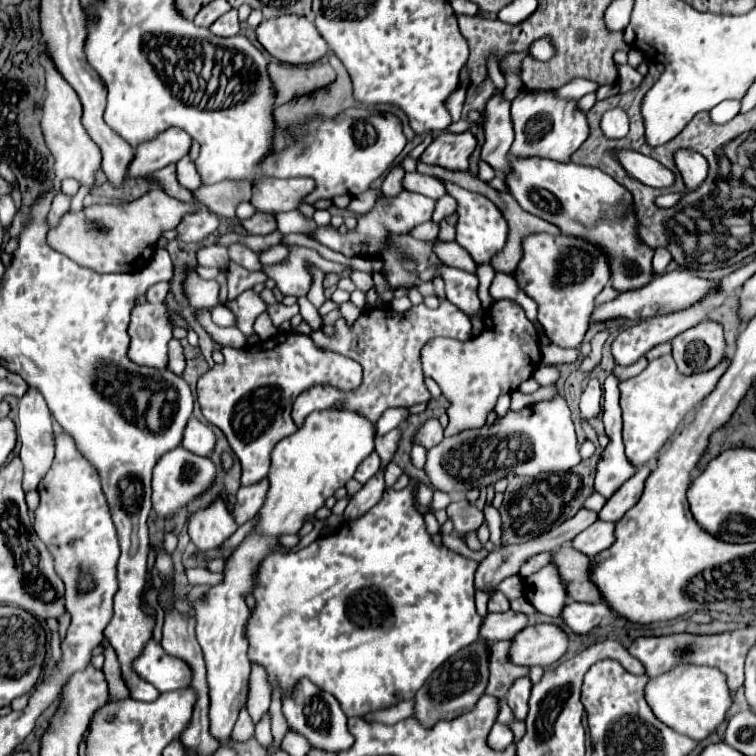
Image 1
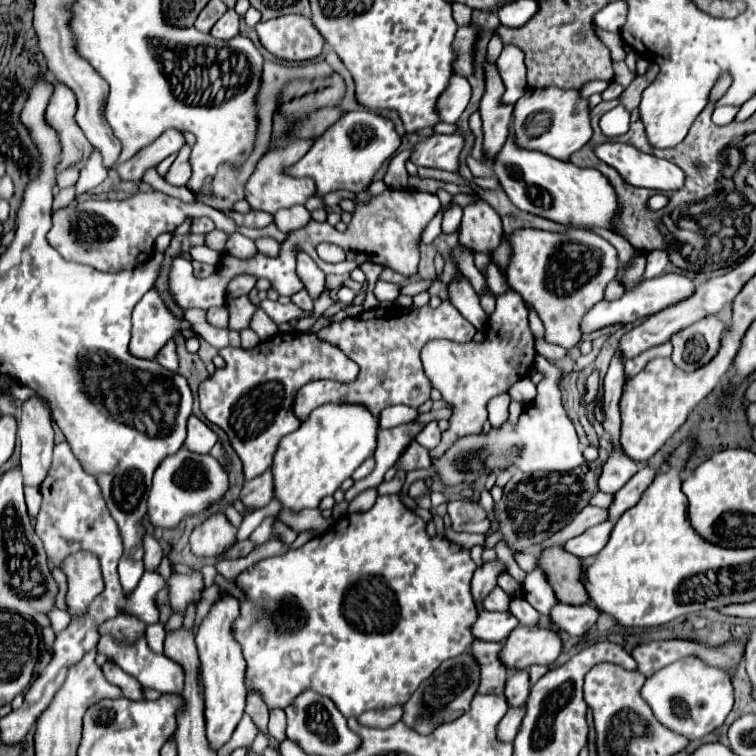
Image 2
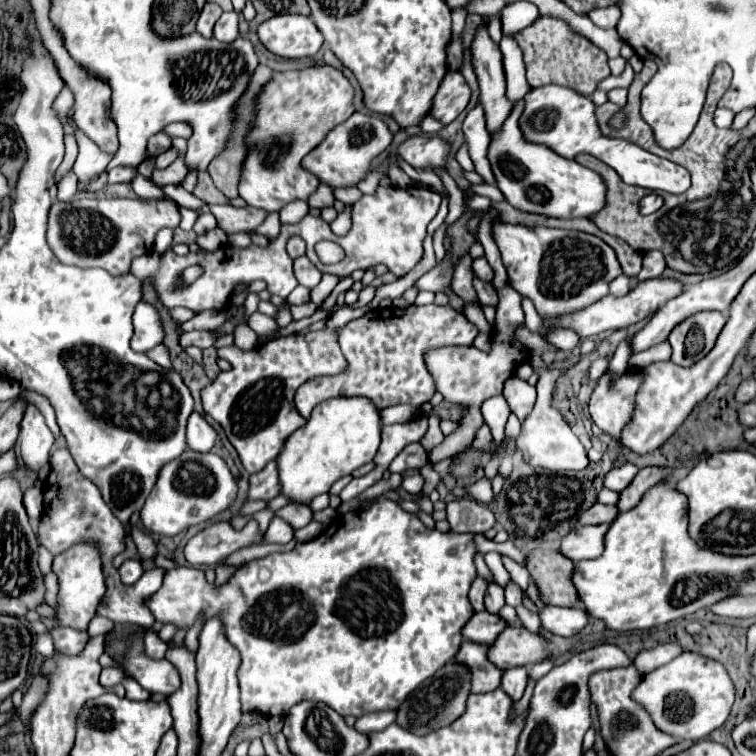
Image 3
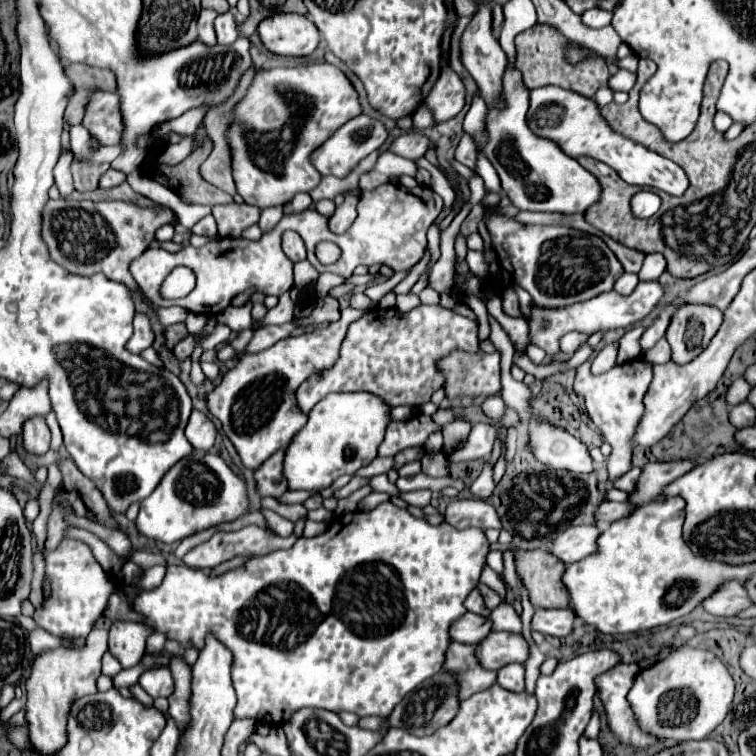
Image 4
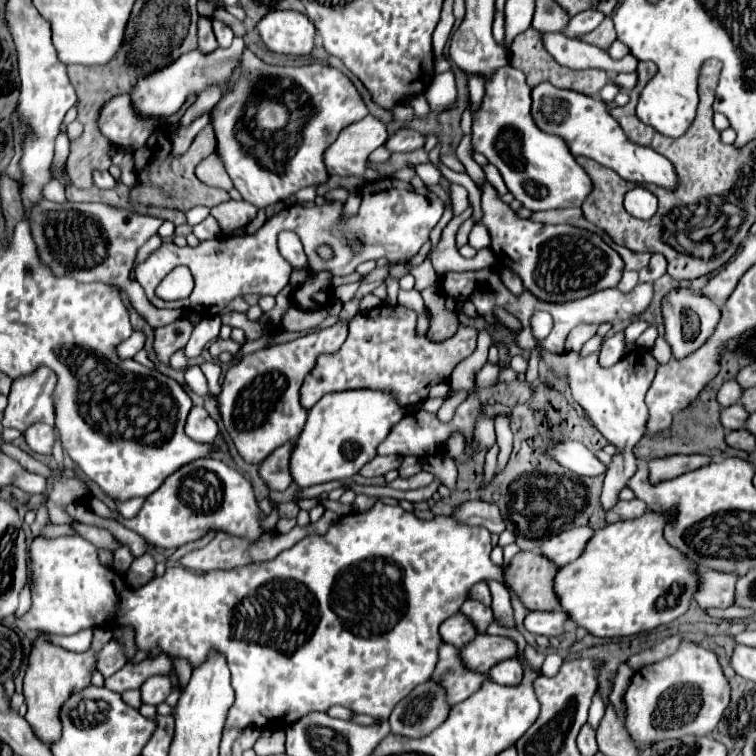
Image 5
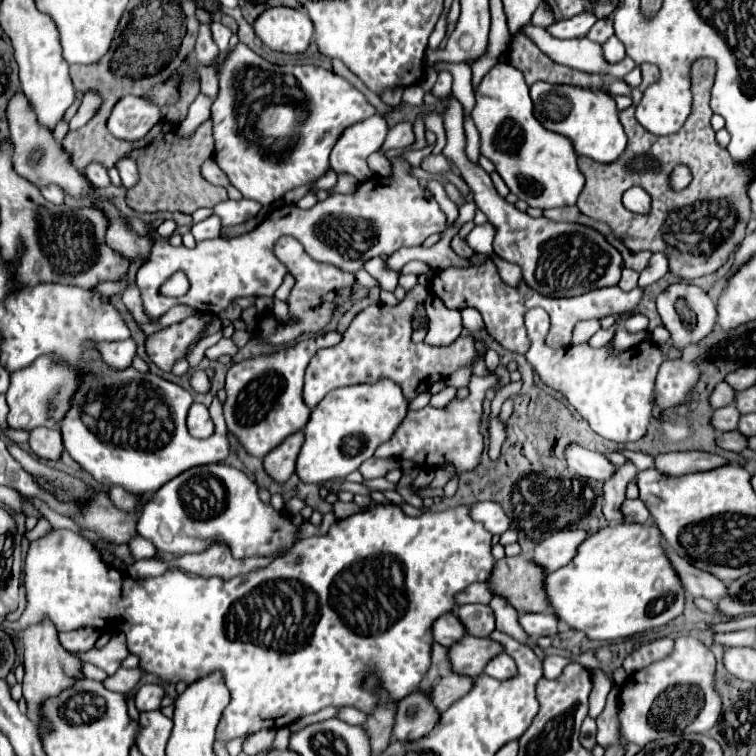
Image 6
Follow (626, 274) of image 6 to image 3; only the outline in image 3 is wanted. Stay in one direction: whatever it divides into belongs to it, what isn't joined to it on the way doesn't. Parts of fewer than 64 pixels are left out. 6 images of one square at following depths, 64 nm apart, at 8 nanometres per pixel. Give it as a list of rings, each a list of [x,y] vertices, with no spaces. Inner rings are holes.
[[[622,274],[622,276],[618,276],[614,282],[610,282],[610,294],[612,294],[612,296],[624,296],[624,294],[628,294],[630,284],[632,284],[632,280]]]

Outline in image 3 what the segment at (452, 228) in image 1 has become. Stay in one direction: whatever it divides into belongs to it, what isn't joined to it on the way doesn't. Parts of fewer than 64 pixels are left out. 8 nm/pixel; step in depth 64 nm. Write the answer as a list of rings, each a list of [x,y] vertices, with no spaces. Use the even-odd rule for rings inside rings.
[[[432,168],[442,180],[445,188],[450,194],[449,212],[445,219],[448,226],[454,224],[464,214],[464,194],[456,184],[455,180],[443,168]]]

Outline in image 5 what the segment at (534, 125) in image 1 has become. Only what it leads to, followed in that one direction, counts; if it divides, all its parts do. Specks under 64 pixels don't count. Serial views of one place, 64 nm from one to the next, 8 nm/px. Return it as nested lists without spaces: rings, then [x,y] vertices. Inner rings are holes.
[[[538,84],[536,88],[532,88],[532,118],[542,132],[562,138],[574,156],[592,158],[598,164],[616,170],[628,182],[654,184],[666,190],[676,190],[680,186],[680,178],[672,162],[652,148],[630,142],[622,128],[608,114],[608,106],[598,98],[562,90],[552,84]]]

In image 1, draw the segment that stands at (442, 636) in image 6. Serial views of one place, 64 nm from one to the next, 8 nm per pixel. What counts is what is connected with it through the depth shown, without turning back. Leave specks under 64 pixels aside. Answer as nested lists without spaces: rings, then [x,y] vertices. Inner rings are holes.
[[[508,610],[502,614],[488,614],[484,618],[480,636],[488,638],[488,642],[498,642],[498,640],[512,640],[520,630],[528,626],[528,616]]]

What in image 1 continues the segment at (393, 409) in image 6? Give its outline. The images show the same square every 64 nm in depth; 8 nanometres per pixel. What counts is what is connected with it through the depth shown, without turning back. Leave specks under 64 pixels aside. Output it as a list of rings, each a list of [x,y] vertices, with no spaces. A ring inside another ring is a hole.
[[[320,410],[320,412],[310,414],[306,418],[306,422],[302,424],[302,428],[298,428],[294,434],[280,440],[272,450],[272,464],[270,464],[270,474],[268,474],[270,488],[266,494],[266,502],[264,502],[262,510],[258,512],[258,522],[252,528],[252,532],[226,558],[224,580],[216,586],[210,586],[208,592],[194,602],[190,602],[190,600],[178,602],[178,606],[182,610],[184,610],[184,606],[188,606],[196,614],[196,622],[198,622],[196,636],[198,636],[198,642],[202,646],[204,660],[206,660],[206,678],[208,688],[210,688],[210,732],[214,738],[228,738],[232,734],[232,728],[236,724],[234,720],[238,718],[238,712],[240,712],[242,704],[246,702],[248,676],[251,672],[246,624],[252,614],[246,604],[246,596],[254,594],[254,590],[256,590],[254,580],[258,576],[258,566],[264,562],[264,558],[268,558],[270,554],[274,554],[282,546],[280,544],[282,534],[296,534],[304,526],[308,516],[314,516],[316,510],[324,506],[324,500],[328,500],[328,496],[332,496],[338,488],[342,488],[352,478],[358,464],[374,450],[374,432],[376,432],[374,426],[358,414],[350,414],[346,410]]]

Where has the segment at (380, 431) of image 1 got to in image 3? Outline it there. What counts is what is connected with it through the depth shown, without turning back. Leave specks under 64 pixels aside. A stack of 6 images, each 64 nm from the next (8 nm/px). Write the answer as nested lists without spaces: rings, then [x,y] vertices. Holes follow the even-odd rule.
[[[402,404],[402,406],[390,406],[390,408],[384,408],[380,412],[382,416],[382,424],[396,424],[396,422],[410,422],[410,418],[416,416],[416,408],[414,406],[408,406],[408,404]]]

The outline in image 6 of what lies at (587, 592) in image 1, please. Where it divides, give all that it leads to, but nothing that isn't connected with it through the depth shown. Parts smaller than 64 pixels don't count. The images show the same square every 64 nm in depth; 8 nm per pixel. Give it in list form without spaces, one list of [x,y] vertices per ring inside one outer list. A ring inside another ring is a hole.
[[[524,554],[502,558],[494,566],[492,590],[502,594],[518,612],[548,612],[550,600],[544,590],[546,570]]]

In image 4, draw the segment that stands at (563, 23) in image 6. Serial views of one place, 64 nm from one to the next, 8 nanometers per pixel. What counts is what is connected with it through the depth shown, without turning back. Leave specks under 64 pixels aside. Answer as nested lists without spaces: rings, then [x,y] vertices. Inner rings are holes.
[[[592,8],[592,10],[586,10],[582,14],[582,22],[588,24],[590,28],[602,28],[602,26],[608,26],[612,22],[612,12],[608,10],[602,10],[602,8]]]

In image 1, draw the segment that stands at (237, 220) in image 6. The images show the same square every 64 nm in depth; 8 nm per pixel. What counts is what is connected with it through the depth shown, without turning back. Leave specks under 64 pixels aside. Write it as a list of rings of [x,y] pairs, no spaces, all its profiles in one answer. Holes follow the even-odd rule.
[[[256,212],[252,218],[244,220],[242,226],[244,226],[250,234],[254,234],[254,236],[264,236],[264,234],[270,234],[270,232],[278,230],[274,216],[272,216],[272,214],[266,214],[266,212]]]

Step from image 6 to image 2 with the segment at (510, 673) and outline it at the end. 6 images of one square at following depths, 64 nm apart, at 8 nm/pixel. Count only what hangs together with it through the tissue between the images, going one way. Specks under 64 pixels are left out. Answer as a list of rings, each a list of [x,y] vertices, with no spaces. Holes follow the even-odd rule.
[[[526,670],[512,672],[510,678],[508,678],[508,682],[506,682],[506,690],[504,690],[504,696],[506,696],[508,704],[514,706],[514,708],[524,708],[528,692],[530,692],[528,672]]]

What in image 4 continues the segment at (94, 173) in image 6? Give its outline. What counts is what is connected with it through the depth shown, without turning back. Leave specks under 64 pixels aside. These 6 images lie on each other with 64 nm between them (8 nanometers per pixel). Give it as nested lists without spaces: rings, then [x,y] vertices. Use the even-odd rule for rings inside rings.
[[[108,168],[102,174],[102,178],[100,178],[100,188],[114,188],[114,186],[120,186],[124,180],[126,180],[126,174],[124,172],[114,170],[114,168]]]

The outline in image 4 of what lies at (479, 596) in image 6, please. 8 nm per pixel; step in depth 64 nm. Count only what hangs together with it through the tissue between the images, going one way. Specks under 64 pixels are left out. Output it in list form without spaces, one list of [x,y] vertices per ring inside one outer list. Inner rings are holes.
[[[480,584],[478,588],[482,590],[482,598],[484,598],[484,602],[486,602],[488,610],[494,610],[498,604],[502,604],[502,598],[500,598],[500,594],[498,594],[498,592],[494,592],[492,588],[488,588],[486,584]]]

